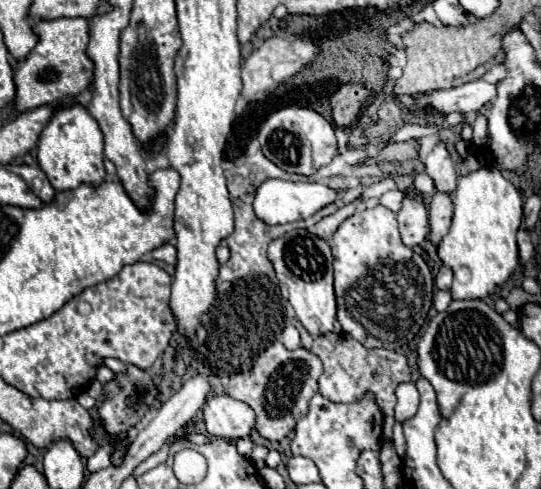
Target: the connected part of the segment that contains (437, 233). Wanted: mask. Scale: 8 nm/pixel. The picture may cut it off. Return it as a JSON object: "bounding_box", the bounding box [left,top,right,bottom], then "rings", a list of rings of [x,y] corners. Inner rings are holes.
{"bounding_box":[429,192,453,246],"rings":[[[437,192],[431,200],[429,206],[429,228],[431,228],[431,242],[433,246],[439,244],[439,240],[449,232],[451,226],[451,218],[453,218],[453,202],[451,202],[451,194],[445,192]]]}

